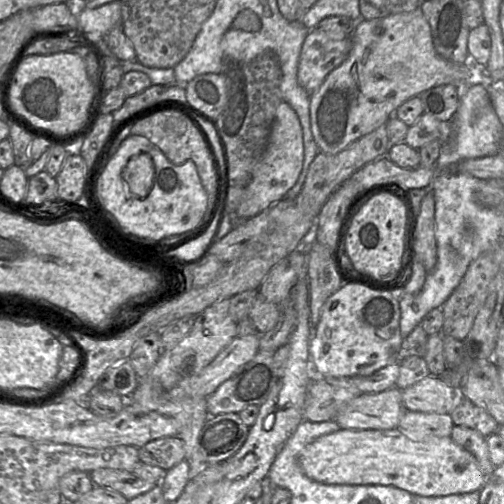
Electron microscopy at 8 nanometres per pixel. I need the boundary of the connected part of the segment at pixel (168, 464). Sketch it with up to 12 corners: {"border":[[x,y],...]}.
{"border":[[164,437],[138,448],[139,461],[166,472],[185,460],[183,442]]}

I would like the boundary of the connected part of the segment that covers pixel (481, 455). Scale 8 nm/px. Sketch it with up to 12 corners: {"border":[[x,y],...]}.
{"border":[[454,425],[453,442],[474,456],[485,477],[496,467],[476,430]]}

